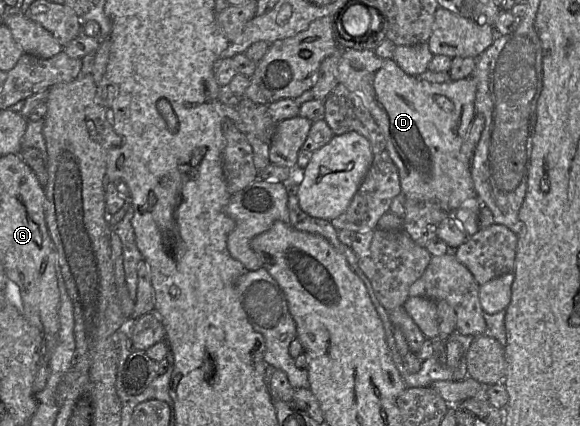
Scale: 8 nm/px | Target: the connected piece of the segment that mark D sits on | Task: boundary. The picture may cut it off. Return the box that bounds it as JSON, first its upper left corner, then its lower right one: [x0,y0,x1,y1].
[337,48,477,214]

